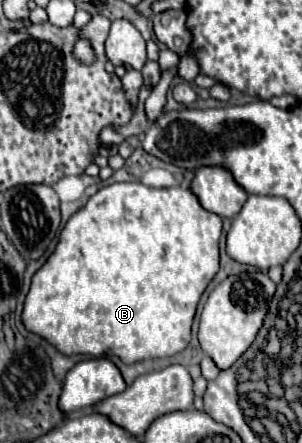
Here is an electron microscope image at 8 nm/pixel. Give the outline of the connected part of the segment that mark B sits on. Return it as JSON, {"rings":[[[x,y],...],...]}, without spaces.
{"rings":[[[219,166],[199,168],[195,172],[193,182],[191,182],[191,190],[189,188],[181,188],[181,186],[149,188],[149,186],[143,186],[141,182],[121,182],[121,184],[103,186],[99,192],[95,192],[89,198],[89,202],[81,210],[77,210],[69,218],[69,222],[65,224],[65,228],[59,234],[59,242],[57,242],[55,252],[33,274],[31,288],[29,288],[29,294],[25,298],[23,314],[21,314],[23,326],[29,332],[45,338],[49,344],[53,344],[65,356],[73,356],[73,354],[117,356],[125,364],[135,364],[135,362],[147,360],[147,358],[165,358],[165,356],[173,356],[173,354],[181,352],[191,340],[191,322],[193,322],[199,298],[205,292],[207,284],[213,280],[213,276],[219,270],[219,238],[221,238],[221,228],[223,228],[223,220],[221,218],[235,218],[239,214],[241,206],[245,204],[245,200],[247,200],[247,192],[239,184],[235,184],[233,176],[225,168],[219,168]]]}

